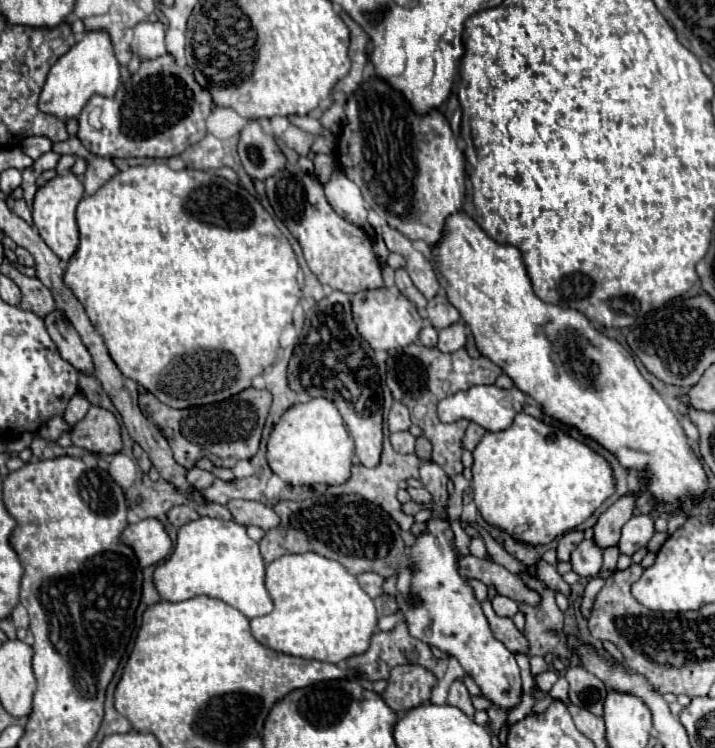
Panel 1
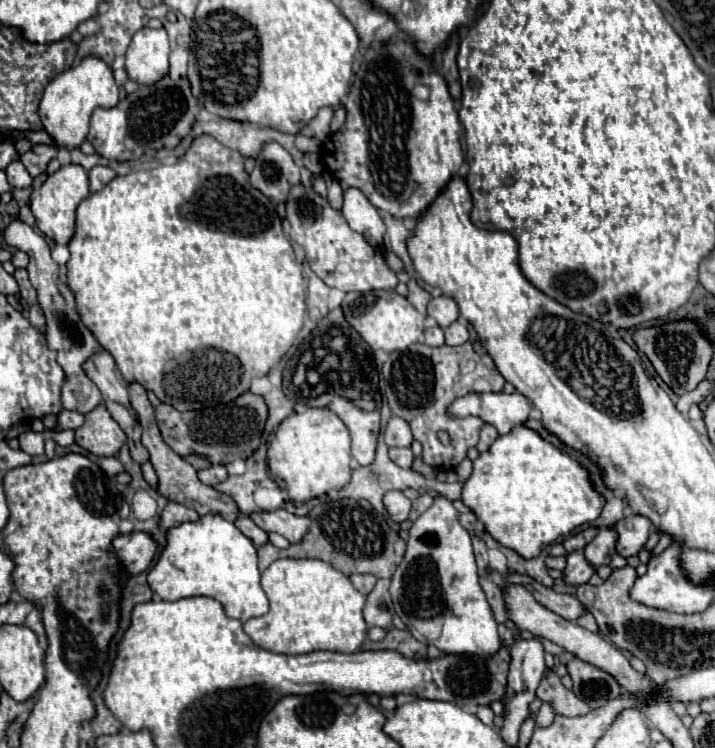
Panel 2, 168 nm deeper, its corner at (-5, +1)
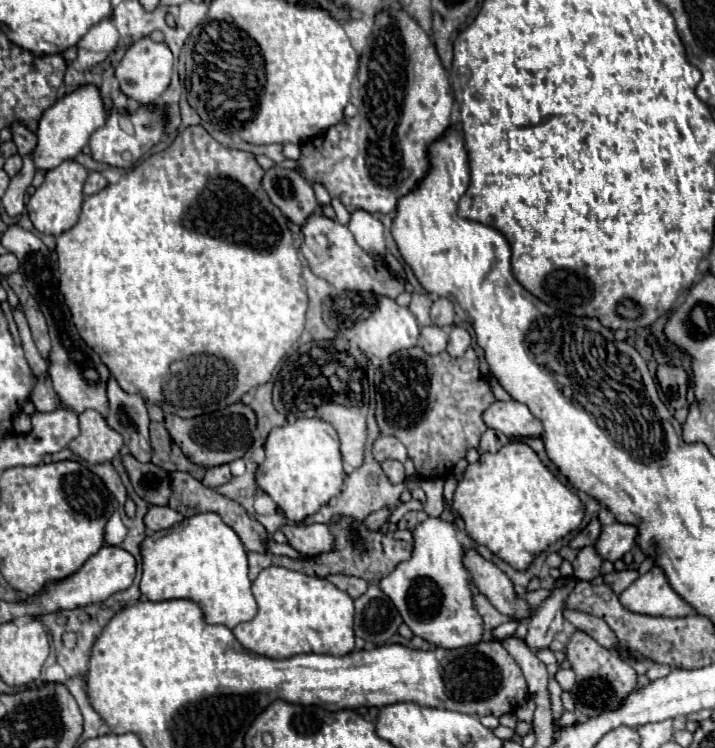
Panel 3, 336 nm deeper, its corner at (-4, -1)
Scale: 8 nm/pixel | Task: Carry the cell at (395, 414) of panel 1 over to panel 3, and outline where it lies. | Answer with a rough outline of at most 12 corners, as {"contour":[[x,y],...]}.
{"contour":[[382,434],[372,448],[378,462],[404,462],[406,446],[396,436]]}

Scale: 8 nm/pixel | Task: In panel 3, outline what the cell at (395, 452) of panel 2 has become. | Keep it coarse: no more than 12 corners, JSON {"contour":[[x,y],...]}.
{"contour":[[384,460],[382,470],[392,484],[404,482],[404,464]]}

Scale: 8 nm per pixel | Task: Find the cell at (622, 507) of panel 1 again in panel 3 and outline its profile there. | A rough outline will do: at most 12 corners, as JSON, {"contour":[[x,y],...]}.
{"contour":[[594,546],[576,556],[574,576],[592,580],[600,576],[602,558]]}

